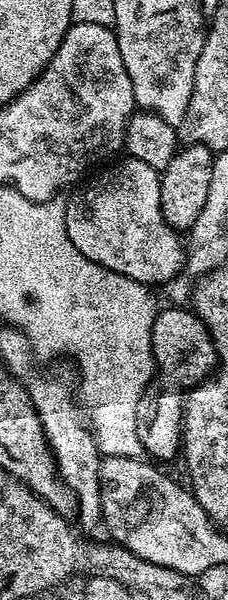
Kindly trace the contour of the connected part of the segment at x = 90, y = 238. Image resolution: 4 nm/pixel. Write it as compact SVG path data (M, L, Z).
M123 158L120 164L114 164L107 166L112 166L112 168L105 169L100 176L92 175L86 181L87 188L80 187L75 190L80 190L80 192L72 191L70 193L72 196L66 197L65 230L69 242L73 242L73 246L77 246L77 250L81 254L85 254L85 258L89 258L117 274L125 274L148 286L163 284L178 274L179 267L183 264L183 258L185 262L185 248L184 245L183 248L179 245L180 233L163 221L160 173L153 166L145 166L145 162L137 162L130 158Z

